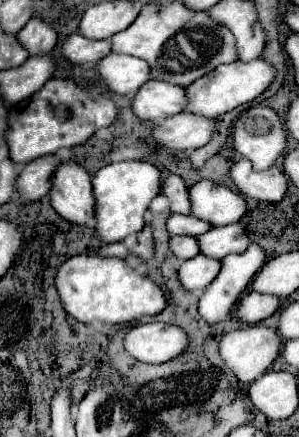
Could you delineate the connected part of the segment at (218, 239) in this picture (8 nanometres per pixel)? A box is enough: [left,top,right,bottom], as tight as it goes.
[198,223,252,259]

